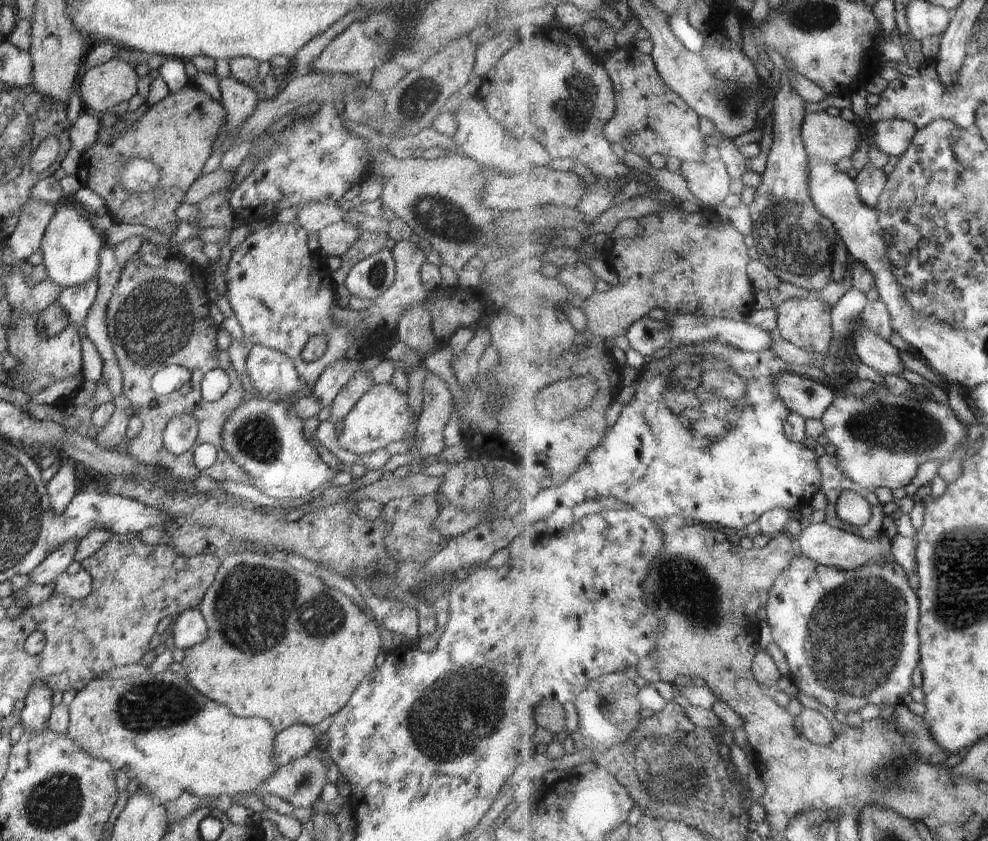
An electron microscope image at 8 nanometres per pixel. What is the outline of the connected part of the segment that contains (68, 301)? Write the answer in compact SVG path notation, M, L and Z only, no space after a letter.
M97 274L87 282L75 287L65 288L58 297L58 302L69 316L69 324L80 328L93 305L98 288Z

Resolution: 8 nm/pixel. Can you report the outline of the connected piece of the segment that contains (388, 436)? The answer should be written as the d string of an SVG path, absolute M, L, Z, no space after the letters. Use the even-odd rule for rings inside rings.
M374 383L343 418L338 445L358 456L386 449L392 442L414 438L419 416L411 409L407 393L398 391L394 383Z

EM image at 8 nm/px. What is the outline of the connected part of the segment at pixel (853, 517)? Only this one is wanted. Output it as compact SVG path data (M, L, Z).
M848 489L841 494L838 503L840 518L856 527L856 530L866 527L874 516L873 506L870 501L859 492Z

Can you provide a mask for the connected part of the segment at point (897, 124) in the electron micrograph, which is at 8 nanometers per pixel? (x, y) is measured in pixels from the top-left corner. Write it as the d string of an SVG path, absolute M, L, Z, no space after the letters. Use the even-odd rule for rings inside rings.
M906 119L883 120L872 125L871 139L875 147L888 156L900 156L912 146L919 128Z

